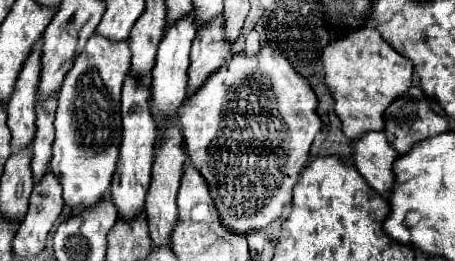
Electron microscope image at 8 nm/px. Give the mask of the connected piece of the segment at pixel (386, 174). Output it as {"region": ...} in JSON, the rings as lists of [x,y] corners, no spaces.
{"region":[[[366,132],[352,142],[354,168],[380,194],[386,194],[392,186],[392,162],[396,158],[398,154],[388,144],[384,132]]]}

